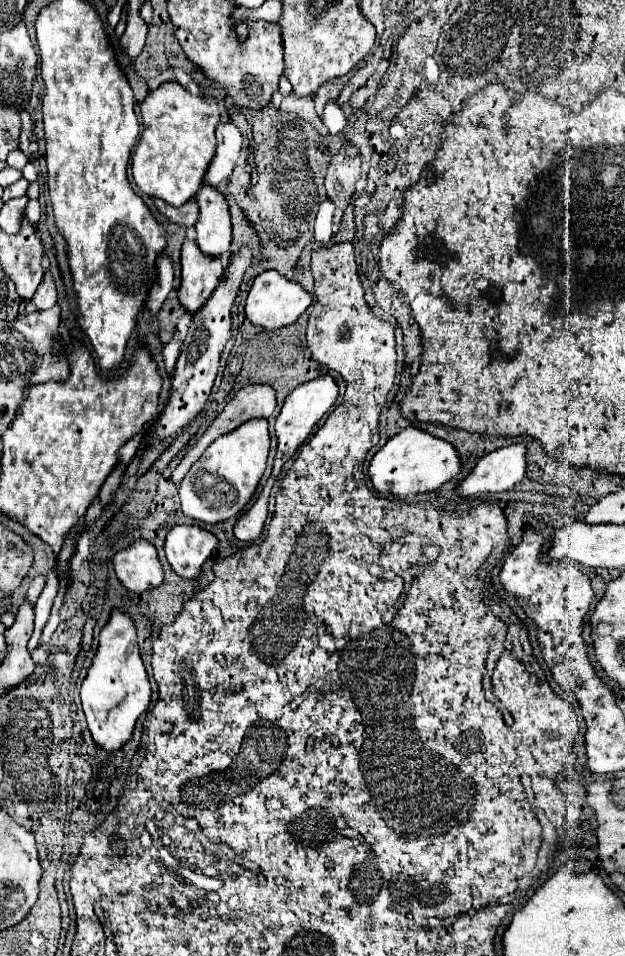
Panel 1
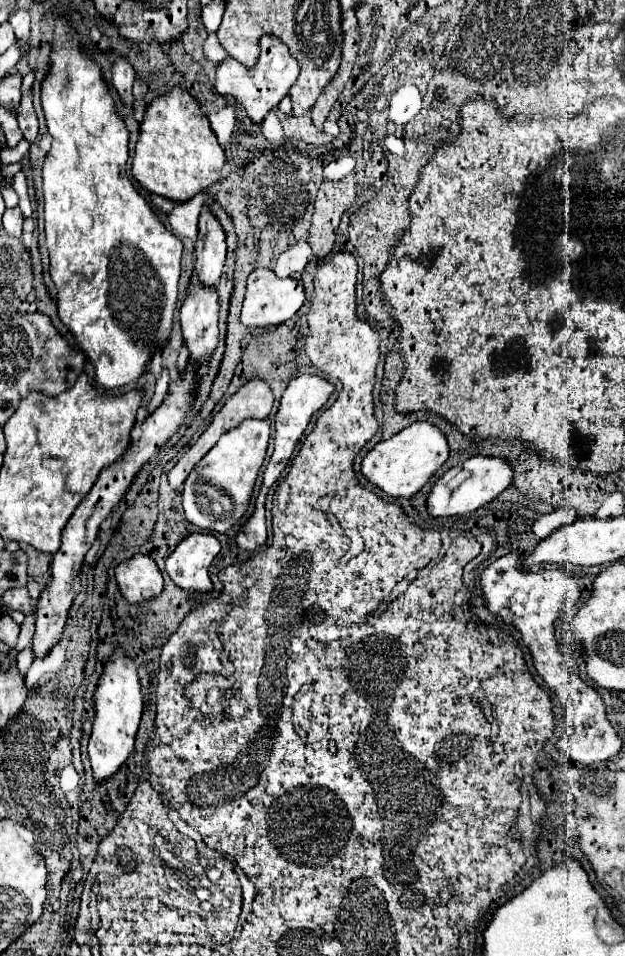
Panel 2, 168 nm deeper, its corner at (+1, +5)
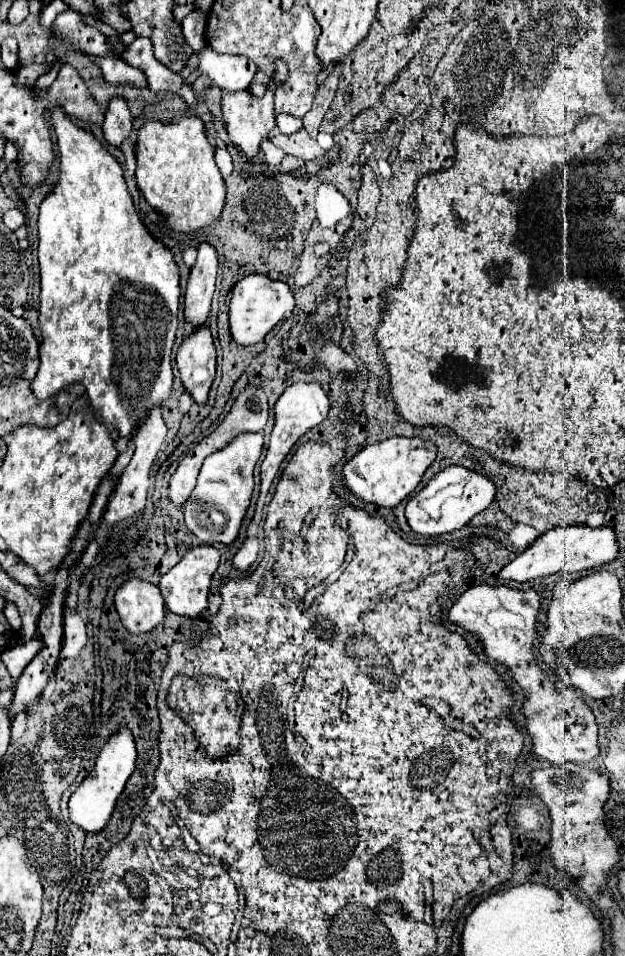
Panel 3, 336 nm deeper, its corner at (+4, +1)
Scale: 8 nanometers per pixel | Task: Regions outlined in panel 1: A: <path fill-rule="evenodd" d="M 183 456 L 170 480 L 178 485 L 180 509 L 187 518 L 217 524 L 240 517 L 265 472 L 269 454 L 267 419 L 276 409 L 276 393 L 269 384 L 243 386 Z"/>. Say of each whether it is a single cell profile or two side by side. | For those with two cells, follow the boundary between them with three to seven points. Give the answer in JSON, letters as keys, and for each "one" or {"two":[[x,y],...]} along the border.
{"A":{"two":[[266,419],[248,419],[231,431],[219,435],[190,466],[179,485]]}}

